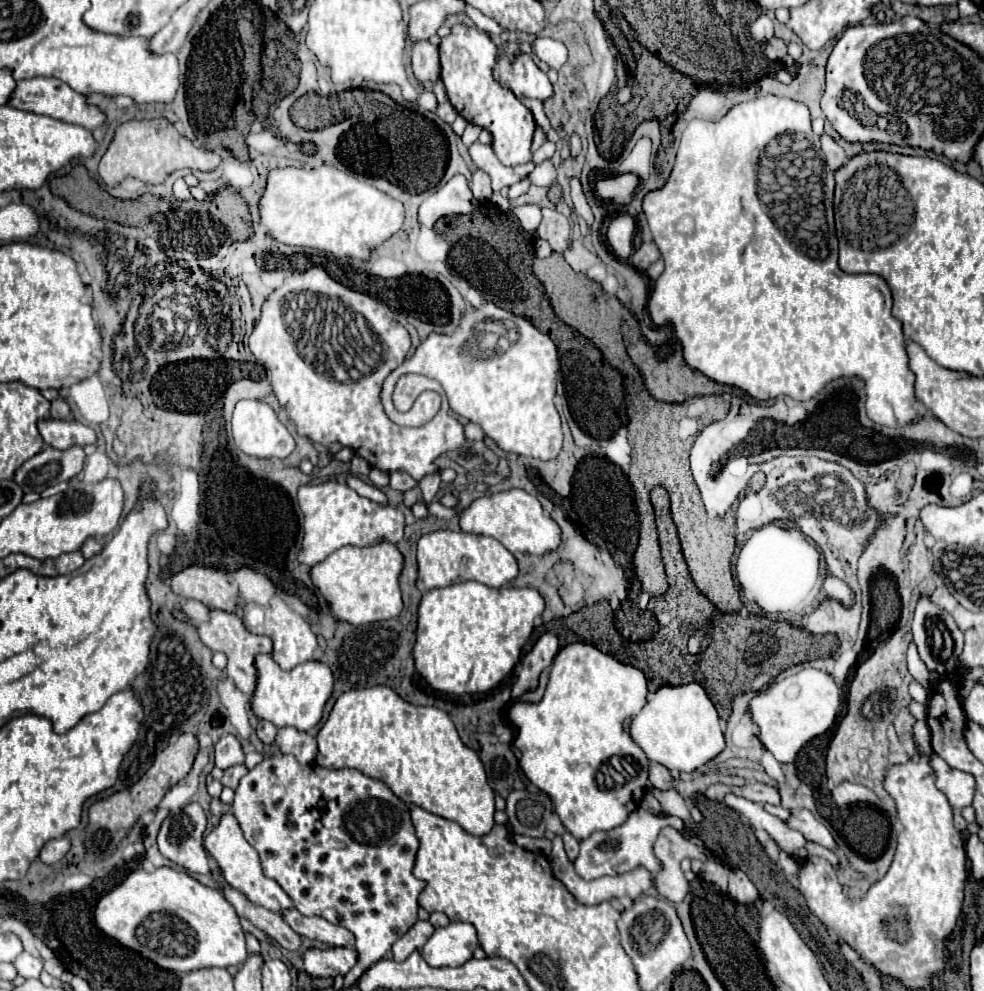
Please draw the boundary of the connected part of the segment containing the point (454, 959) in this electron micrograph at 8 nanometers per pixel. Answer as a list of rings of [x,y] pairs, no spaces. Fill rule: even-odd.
[[[450,922],[448,926],[434,930],[434,934],[422,946],[420,954],[434,968],[440,968],[440,966],[460,966],[460,964],[464,964],[466,960],[472,958],[472,952],[476,948],[478,948],[478,940],[476,940],[474,926],[466,924],[466,922]]]

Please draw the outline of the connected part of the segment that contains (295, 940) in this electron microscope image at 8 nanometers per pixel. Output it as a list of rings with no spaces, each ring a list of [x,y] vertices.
[[[220,868],[212,870],[212,876],[218,878],[218,886],[222,888],[224,898],[236,908],[236,914],[240,918],[250,920],[256,928],[270,934],[282,948],[286,948],[286,950],[298,950],[300,948],[300,936],[282,920],[282,916],[278,912],[270,912],[258,904],[252,904],[242,892],[228,886]]]

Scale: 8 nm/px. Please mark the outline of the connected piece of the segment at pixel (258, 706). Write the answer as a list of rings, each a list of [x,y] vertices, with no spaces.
[[[258,654],[254,666],[258,670],[258,682],[256,682],[256,690],[250,698],[250,706],[252,706],[252,712],[260,720],[268,720],[278,728],[294,726],[304,732],[308,732],[312,726],[316,726],[320,722],[326,700],[330,698],[330,692],[334,686],[332,672],[324,662],[310,660],[310,662],[298,664],[292,670],[282,670],[272,660],[270,654]]]

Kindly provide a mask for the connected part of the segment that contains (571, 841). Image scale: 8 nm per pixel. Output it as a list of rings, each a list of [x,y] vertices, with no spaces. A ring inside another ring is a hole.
[[[564,832],[562,834],[562,840],[564,840],[564,848],[566,848],[568,858],[570,860],[576,860],[576,856],[578,856],[578,840],[570,832]]]

